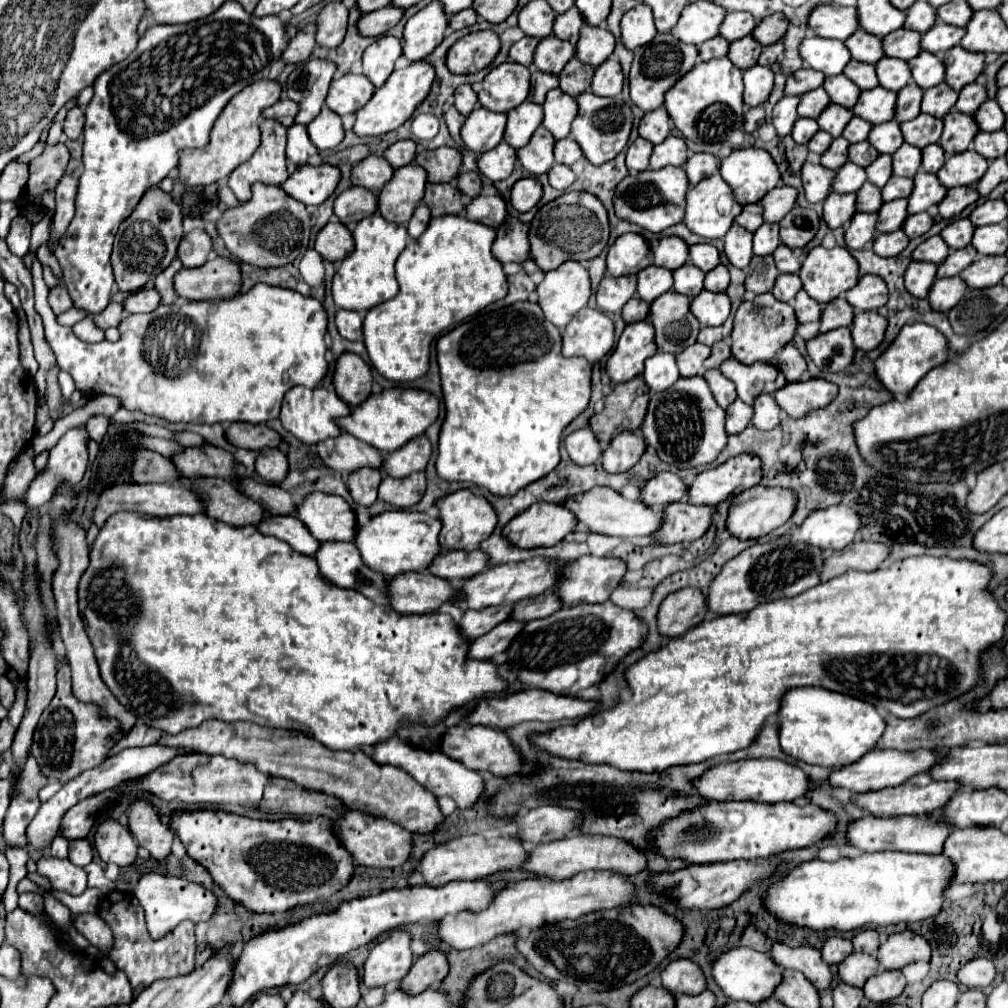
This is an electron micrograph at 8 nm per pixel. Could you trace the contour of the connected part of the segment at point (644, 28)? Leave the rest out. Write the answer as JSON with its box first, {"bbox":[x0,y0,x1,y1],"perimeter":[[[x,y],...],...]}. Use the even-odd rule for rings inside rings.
{"bbox":[620,4,658,50],"perimeter":[[[638,4],[636,8],[628,10],[622,16],[620,30],[622,30],[622,44],[628,50],[636,50],[638,46],[648,44],[658,32],[656,26],[654,26],[652,12],[646,4]]]}

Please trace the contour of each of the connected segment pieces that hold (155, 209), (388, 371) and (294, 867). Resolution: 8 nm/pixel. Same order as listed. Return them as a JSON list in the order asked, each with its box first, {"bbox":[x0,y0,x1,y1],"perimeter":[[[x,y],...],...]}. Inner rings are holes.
[{"bbox":[112,186,184,292],"perimeter":[[[152,186],[134,208],[134,214],[130,214],[130,218],[122,222],[114,240],[112,266],[118,290],[136,292],[146,282],[154,280],[154,276],[158,276],[164,268],[168,268],[168,264],[176,256],[176,248],[182,234],[184,232],[180,206],[160,186]]]},{"bbox":[362,214,508,382],"perimeter":[[[450,214],[450,216],[432,218],[424,234],[406,244],[406,248],[396,260],[396,278],[400,284],[400,292],[392,300],[386,300],[370,308],[364,316],[364,328],[362,328],[364,346],[368,350],[370,362],[384,378],[394,382],[410,382],[424,376],[428,370],[430,344],[434,338],[458,326],[466,316],[506,296],[508,284],[502,272],[502,264],[490,252],[494,238],[496,238],[494,228],[482,226],[478,222],[470,222],[462,214],[456,216]]]},{"bbox":[170,810,354,912],"perimeter":[[[222,810],[176,812],[170,820],[186,852],[212,874],[214,882],[238,904],[254,912],[286,912],[336,894],[354,874],[352,856],[334,834],[326,816],[308,820],[254,820]]]}]

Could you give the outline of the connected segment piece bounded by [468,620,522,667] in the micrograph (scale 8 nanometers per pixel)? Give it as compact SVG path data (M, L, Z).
M506 620L502 626L496 626L490 630L490 634L484 634L482 638L476 638L468 646L468 658L470 660L490 660L498 665L508 664L508 653L506 648L510 646L512 638L522 630L522 622Z

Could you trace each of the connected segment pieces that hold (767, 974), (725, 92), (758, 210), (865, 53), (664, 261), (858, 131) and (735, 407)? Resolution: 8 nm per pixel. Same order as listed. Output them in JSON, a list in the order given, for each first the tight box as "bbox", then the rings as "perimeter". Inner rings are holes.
[{"bbox":[712,948,782,1006],"perimeter":[[[732,948],[732,950],[724,952],[712,964],[712,978],[730,1000],[746,1000],[746,1002],[758,1006],[762,1000],[772,996],[774,988],[782,980],[782,970],[778,964],[774,964],[770,960],[768,954],[756,952],[752,948]]]},{"bbox":[664,58,742,144],"perimeter":[[[714,58],[696,64],[690,74],[678,80],[666,92],[664,108],[670,112],[676,130],[680,130],[684,138],[698,144],[714,144],[726,140],[732,130],[742,128],[742,90],[742,70],[736,68],[728,58]]]},{"bbox":[734,204,762,232],"perimeter":[[[746,204],[734,222],[750,232],[756,232],[762,226],[762,206],[760,204]]]},{"bbox":[844,28,884,64],"perimeter":[[[860,28],[844,44],[850,50],[852,58],[860,60],[860,62],[876,64],[884,56],[884,52],[882,52],[882,38],[878,38],[874,34],[868,34],[868,32],[860,30]]]},{"bbox":[650,236,688,270],"perimeter":[[[676,236],[660,238],[658,244],[652,246],[650,250],[654,256],[654,264],[668,270],[676,270],[688,260],[688,246],[682,238],[676,238]]]},{"bbox":[842,116,872,142],"perimeter":[[[854,116],[848,124],[846,124],[846,130],[842,132],[842,136],[848,140],[848,142],[862,142],[868,138],[868,132],[870,132],[872,124]]]},{"bbox":[726,400,752,434],"perimeter":[[[734,400],[728,408],[726,408],[726,432],[728,434],[738,434],[742,432],[752,418],[752,406],[744,404],[742,400]]]}]

